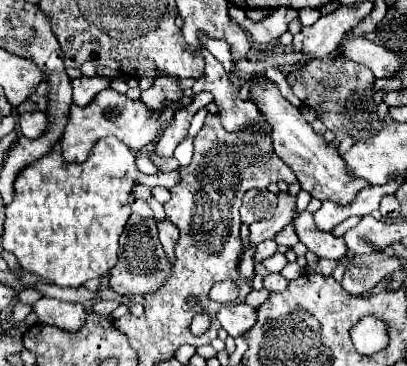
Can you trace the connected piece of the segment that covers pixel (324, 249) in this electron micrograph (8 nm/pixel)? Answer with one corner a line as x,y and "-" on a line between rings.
301,211
293,219
293,227
295,227
301,243
305,243
307,249
319,257
341,259
347,253
345,241
341,237
335,237
333,233
319,231
315,221
313,221
313,215
309,211

